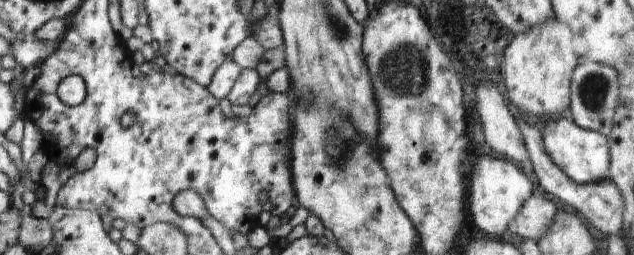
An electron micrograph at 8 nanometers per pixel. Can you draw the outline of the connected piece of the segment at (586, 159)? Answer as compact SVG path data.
M552 118L546 121L542 140L552 162L578 184L608 179L610 151L607 137L593 130L580 128L574 121L566 118Z

